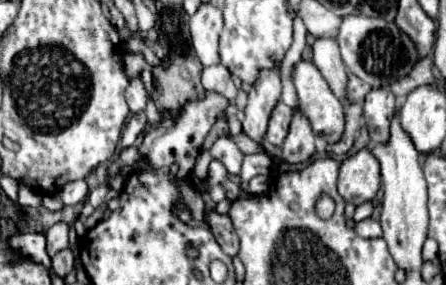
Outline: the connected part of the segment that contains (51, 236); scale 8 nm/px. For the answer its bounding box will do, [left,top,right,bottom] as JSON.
[45,222,69,258]

